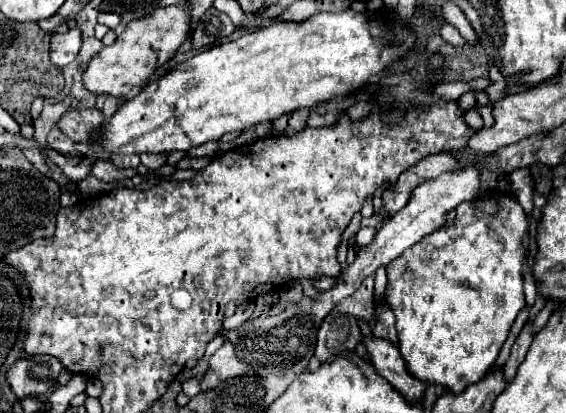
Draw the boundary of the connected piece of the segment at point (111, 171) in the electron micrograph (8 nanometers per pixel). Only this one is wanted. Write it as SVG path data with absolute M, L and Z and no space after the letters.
M96 161L94 169L92 169L92 175L96 179L104 181L104 183L120 183L120 181L124 181L124 179L130 177L130 171L118 169L110 161Z

